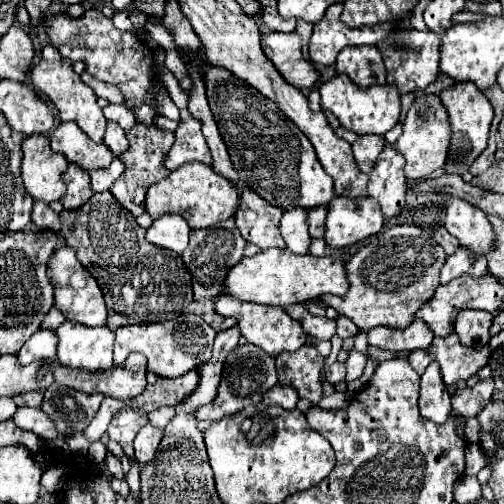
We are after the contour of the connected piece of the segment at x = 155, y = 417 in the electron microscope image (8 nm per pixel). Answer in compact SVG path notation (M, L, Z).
M161 406L159 410L149 412L149 422L153 426L157 426L157 428L165 428L171 422L173 416L175 416L175 408L173 406Z

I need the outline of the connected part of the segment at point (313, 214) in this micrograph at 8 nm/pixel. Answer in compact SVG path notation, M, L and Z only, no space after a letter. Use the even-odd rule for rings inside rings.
M327 208L309 210L309 234L313 238L325 236L325 216L327 216Z

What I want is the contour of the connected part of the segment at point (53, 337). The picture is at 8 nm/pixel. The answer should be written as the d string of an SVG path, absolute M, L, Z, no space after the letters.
M39 328L17 354L21 364L31 364L35 360L51 362L57 356L57 334L51 328Z

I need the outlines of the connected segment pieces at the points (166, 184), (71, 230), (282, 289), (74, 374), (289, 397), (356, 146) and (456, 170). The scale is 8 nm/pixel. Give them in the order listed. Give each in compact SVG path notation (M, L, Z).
M193 162L193 164L183 164L181 168L173 170L165 180L153 184L147 190L145 206L153 220L161 218L163 214L181 214L189 222L189 226L195 230L195 228L209 228L221 220L235 216L239 208L239 200L241 200L241 194L231 180L221 178L207 164Z
M105 190L89 198L75 212L61 212L61 236L77 250L77 260L99 282L107 302L107 326L115 332L127 324L149 324L175 320L193 300L191 276L175 252L149 244L145 230L129 216L115 196Z
M271 248L261 250L253 258L243 258L235 268L229 270L225 278L225 292L231 296L245 300L245 302L257 302L257 304L269 304L269 306L289 306L295 302L309 302L313 298L319 298L327 292L331 294L345 294L349 290L349 280L345 276L345 262L337 256L313 256L307 252L307 256L297 256L295 252L289 252L289 248Z
M129 354L123 366L111 368L105 372L81 372L69 370L65 366L55 366L55 380L71 386L75 390L93 394L99 392L103 396L127 400L139 396L147 386L147 364L145 356Z
M277 384L273 390L269 390L267 396L263 398L265 404L277 404L277 406L281 406L285 410L293 410L297 400L299 400L297 392L291 386L281 386L281 384Z
M373 134L359 136L353 142L353 156L355 156L359 172L365 172L365 174L371 172L371 168L375 166L375 160L377 160L379 152L383 150L383 146L385 146L385 138L373 136Z
M453 84L449 88L443 88L439 98L447 108L449 122L451 122L451 128L453 128L449 162L447 162L445 168L447 168L449 174L463 174L463 172L467 172L465 164L471 164L483 152L483 148L487 146L489 126L491 126L491 120L493 120L493 106L487 100L487 96L475 84Z

